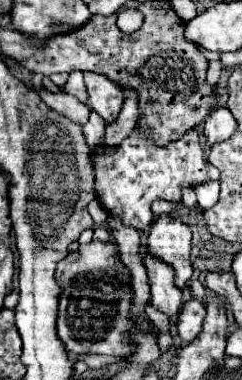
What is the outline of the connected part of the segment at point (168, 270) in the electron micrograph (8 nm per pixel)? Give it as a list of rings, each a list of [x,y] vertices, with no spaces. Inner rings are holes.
[[[145,254],[143,264],[149,274],[149,286],[151,286],[151,302],[157,310],[165,312],[167,316],[175,318],[179,314],[179,308],[183,304],[181,290],[173,282],[173,268],[165,266],[161,260],[155,260],[153,254]]]

